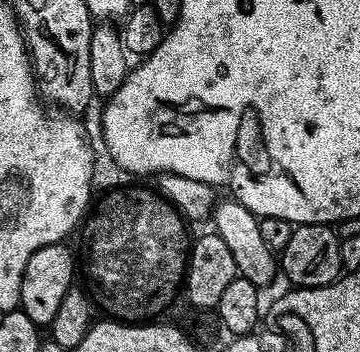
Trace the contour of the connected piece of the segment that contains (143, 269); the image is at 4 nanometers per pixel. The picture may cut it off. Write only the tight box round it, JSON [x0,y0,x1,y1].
[80,188,190,324]

